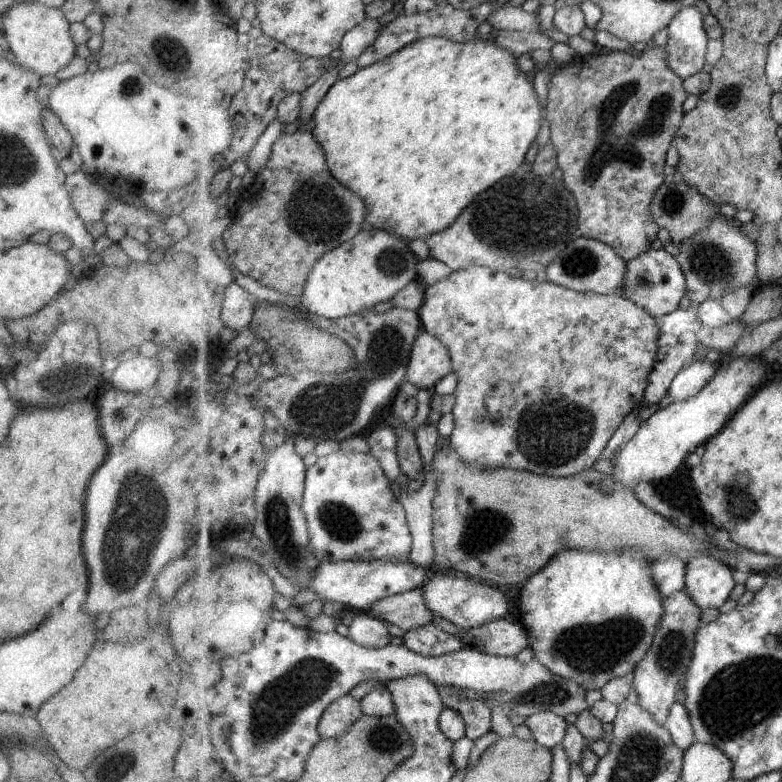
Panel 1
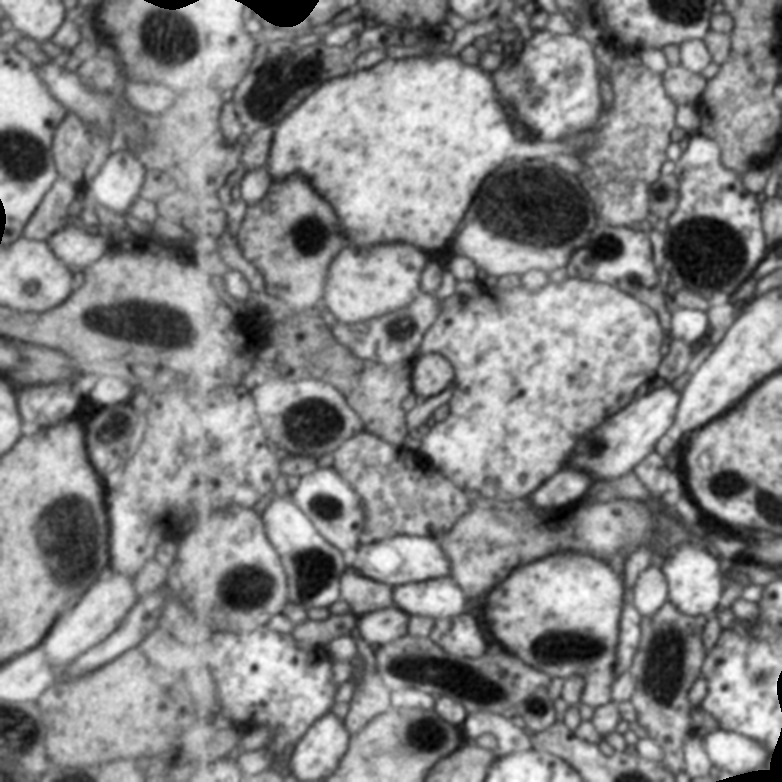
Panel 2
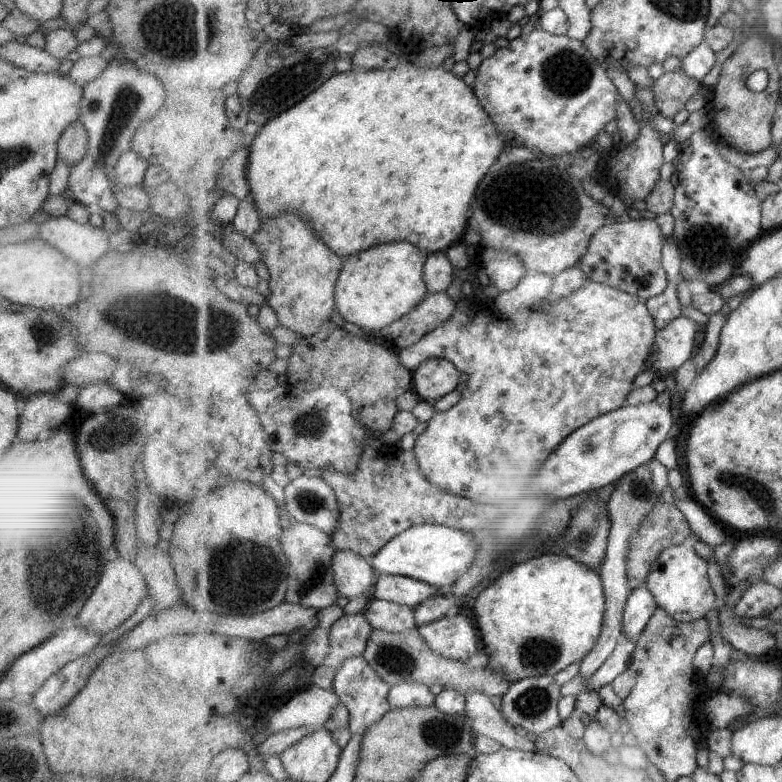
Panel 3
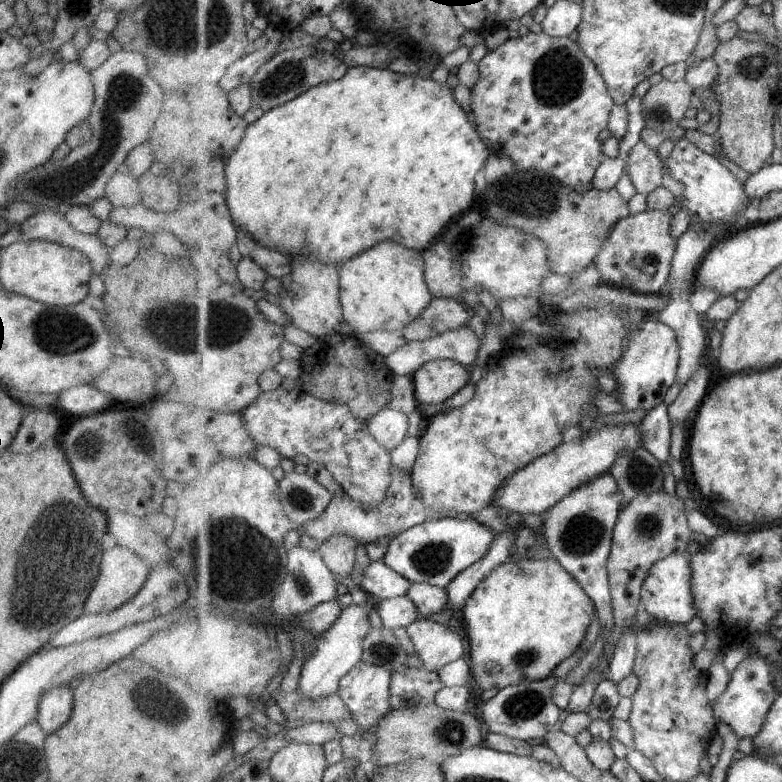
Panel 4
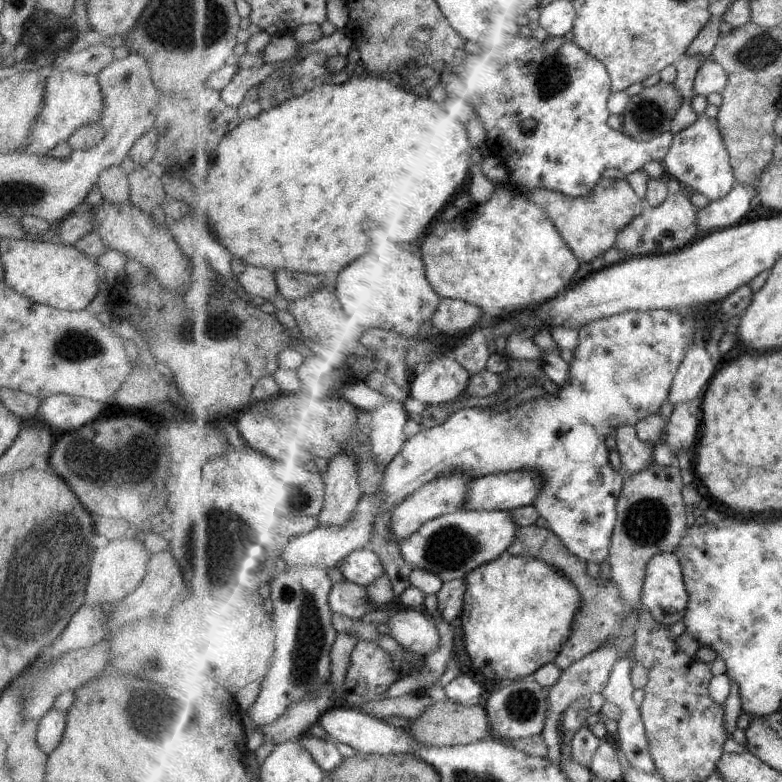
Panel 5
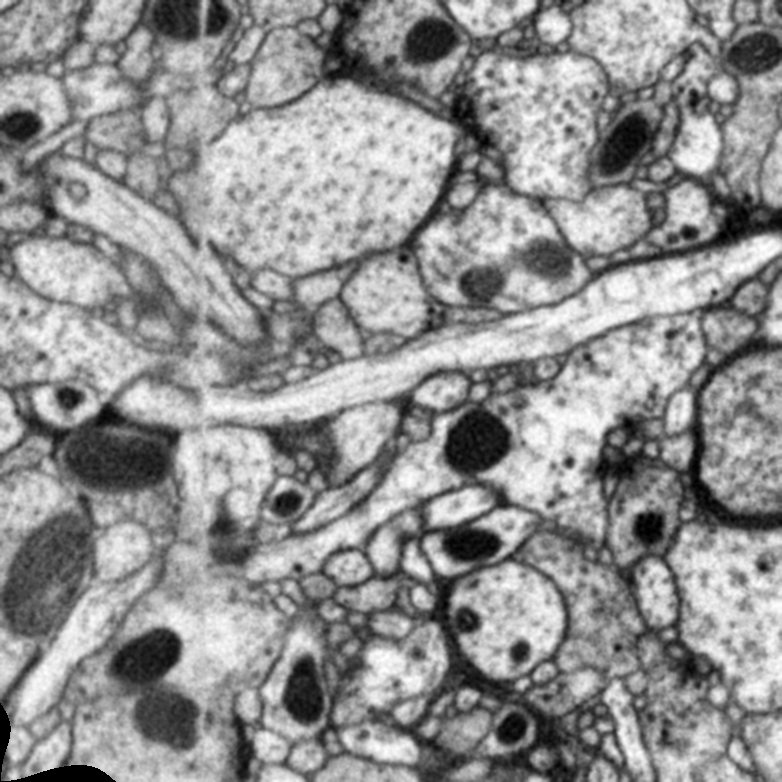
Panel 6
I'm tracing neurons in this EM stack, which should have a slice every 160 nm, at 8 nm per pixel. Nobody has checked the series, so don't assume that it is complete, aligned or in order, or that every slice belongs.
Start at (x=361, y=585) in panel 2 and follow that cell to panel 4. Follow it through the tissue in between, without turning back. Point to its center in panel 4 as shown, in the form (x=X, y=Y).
(x=340, y=552)

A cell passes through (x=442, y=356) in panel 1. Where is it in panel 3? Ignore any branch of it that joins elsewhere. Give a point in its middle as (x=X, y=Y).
(x=435, y=379)

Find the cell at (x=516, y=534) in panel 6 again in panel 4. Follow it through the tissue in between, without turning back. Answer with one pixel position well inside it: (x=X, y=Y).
(x=436, y=553)

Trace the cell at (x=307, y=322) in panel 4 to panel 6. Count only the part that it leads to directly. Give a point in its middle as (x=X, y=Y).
(x=333, y=324)

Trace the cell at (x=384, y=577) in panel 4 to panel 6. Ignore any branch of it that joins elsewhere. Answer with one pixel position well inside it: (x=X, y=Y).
(x=351, y=567)

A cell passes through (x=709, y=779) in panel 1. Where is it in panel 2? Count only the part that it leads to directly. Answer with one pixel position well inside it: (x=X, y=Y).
(x=732, y=752)

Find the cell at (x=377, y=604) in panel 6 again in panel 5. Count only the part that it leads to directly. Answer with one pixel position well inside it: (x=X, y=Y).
(x=348, y=599)

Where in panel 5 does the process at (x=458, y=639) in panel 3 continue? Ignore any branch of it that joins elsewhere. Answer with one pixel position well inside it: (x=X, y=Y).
(x=415, y=629)

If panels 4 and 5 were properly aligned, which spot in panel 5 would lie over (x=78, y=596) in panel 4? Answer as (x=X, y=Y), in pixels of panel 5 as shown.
(x=75, y=602)

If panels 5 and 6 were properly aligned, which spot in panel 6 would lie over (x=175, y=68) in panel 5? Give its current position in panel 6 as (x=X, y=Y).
(x=178, y=62)

